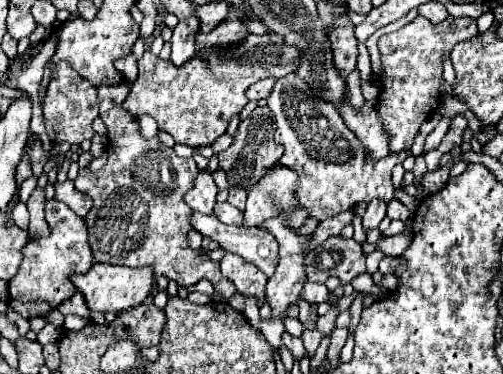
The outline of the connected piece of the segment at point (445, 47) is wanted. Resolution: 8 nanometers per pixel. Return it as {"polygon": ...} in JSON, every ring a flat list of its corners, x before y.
{"polygon":[[416,16,404,28,386,34,378,40,382,58,382,92,378,98,378,112,384,128,390,132,390,150,410,150,420,124,436,112,442,86,442,56,452,52,454,44,476,36,476,20,448,16,442,24,432,26,426,18]]}

